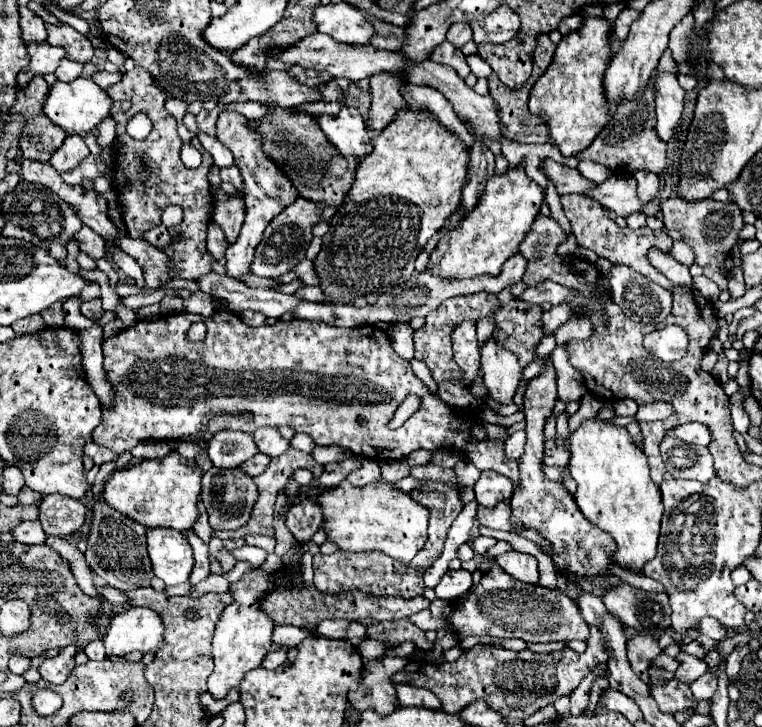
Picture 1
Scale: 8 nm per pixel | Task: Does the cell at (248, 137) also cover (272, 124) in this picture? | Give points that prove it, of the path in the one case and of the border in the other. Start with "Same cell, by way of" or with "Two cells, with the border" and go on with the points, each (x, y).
Two cells, with the border (251, 119), (251, 127), (262, 133), (264, 152), (271, 156), (284, 169), (284, 172), (287, 172), (287, 175), (291, 177)

